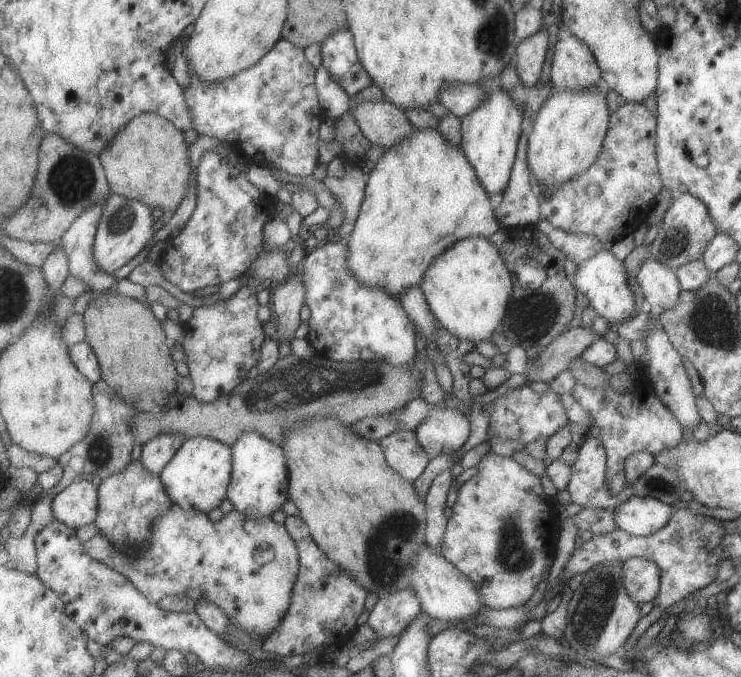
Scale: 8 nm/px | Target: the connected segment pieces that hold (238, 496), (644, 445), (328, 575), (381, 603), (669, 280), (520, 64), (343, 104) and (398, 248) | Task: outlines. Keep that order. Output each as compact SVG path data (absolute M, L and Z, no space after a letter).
M243 432L231 448L231 478L227 485L226 498L234 509L247 518L271 518L288 500L287 466L280 446L261 438L257 432Z
M631 361L626 372L633 380L629 392L615 392L611 387L593 390L575 383L570 394L582 410L591 416L591 424L599 428L599 440L606 454L605 486L609 488L611 494L619 494L621 489L625 488L623 462L627 456L634 452L649 452L655 456L671 446L677 446L682 438L682 426L653 394L645 366Z
M286 516L284 527L297 549L299 566L295 586L291 591L291 604L279 626L259 646L265 652L281 657L339 646L349 638L351 630L355 628L355 620L364 611L363 601L367 593L321 552L301 517Z
M411 588L397 590L377 599L365 624L377 634L377 639L399 636L420 612L419 599Z
M651 257L647 258L637 271L637 282L645 300L645 308L656 318L663 314L664 310L675 306L675 302L679 300L682 288L674 270Z
M542 29L516 46L513 65L526 89L533 86L539 79L541 64L547 54L547 42L549 42L547 32Z
M323 65L315 70L314 85L325 118L335 121L335 118L339 118L343 112L348 112L349 95L335 84L335 80L327 74Z
M417 130L397 142L391 148L384 148L381 158L367 166L368 179L364 196L355 218L351 234L343 240L347 248L347 270L357 282L369 288L385 290L389 296L399 298L403 290L419 286L431 260L458 240L469 236L489 238L499 230L500 224L489 202L489 195L483 190L475 171L461 149L449 146L438 130Z

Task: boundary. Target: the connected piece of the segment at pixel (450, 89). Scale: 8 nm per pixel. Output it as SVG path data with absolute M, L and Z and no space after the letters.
M450 84L439 90L439 104L457 118L468 115L485 98L483 86L478 84Z

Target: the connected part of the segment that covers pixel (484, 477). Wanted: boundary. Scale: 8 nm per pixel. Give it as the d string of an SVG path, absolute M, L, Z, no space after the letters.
M488 450L479 462L475 465L477 472L471 476L469 480L463 482L457 490L457 499L454 505L451 507L451 516L446 518L447 522L443 533L443 540L441 540L441 556L445 560L451 563L463 576L466 576L473 582L483 606L487 606L490 609L505 609L519 608L523 606L527 600L531 597L531 594L535 591L536 586L539 584L543 576L548 576L549 568L554 559L554 553L556 550L556 541L558 537L558 522L560 516L556 511L555 500L550 499L541 486L539 476L535 476L533 472L525 470L515 459L511 456L500 456Z

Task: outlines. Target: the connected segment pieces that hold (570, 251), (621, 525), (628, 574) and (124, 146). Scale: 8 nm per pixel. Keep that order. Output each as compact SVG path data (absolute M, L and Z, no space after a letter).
M543 218L537 222L536 227L547 236L549 242L557 250L561 250L574 264L585 262L587 258L591 258L593 254L597 254L605 247L609 249L608 244L601 244L597 238L589 234L565 232Z
M631 496L621 502L613 512L617 529L636 537L655 534L669 522L674 508L653 497Z
M631 557L621 564L621 586L640 606L655 598L659 590L659 568L644 558Z
M137 114L131 118L98 157L111 194L162 211L174 211L184 198L192 171L188 146L183 133L158 114Z

